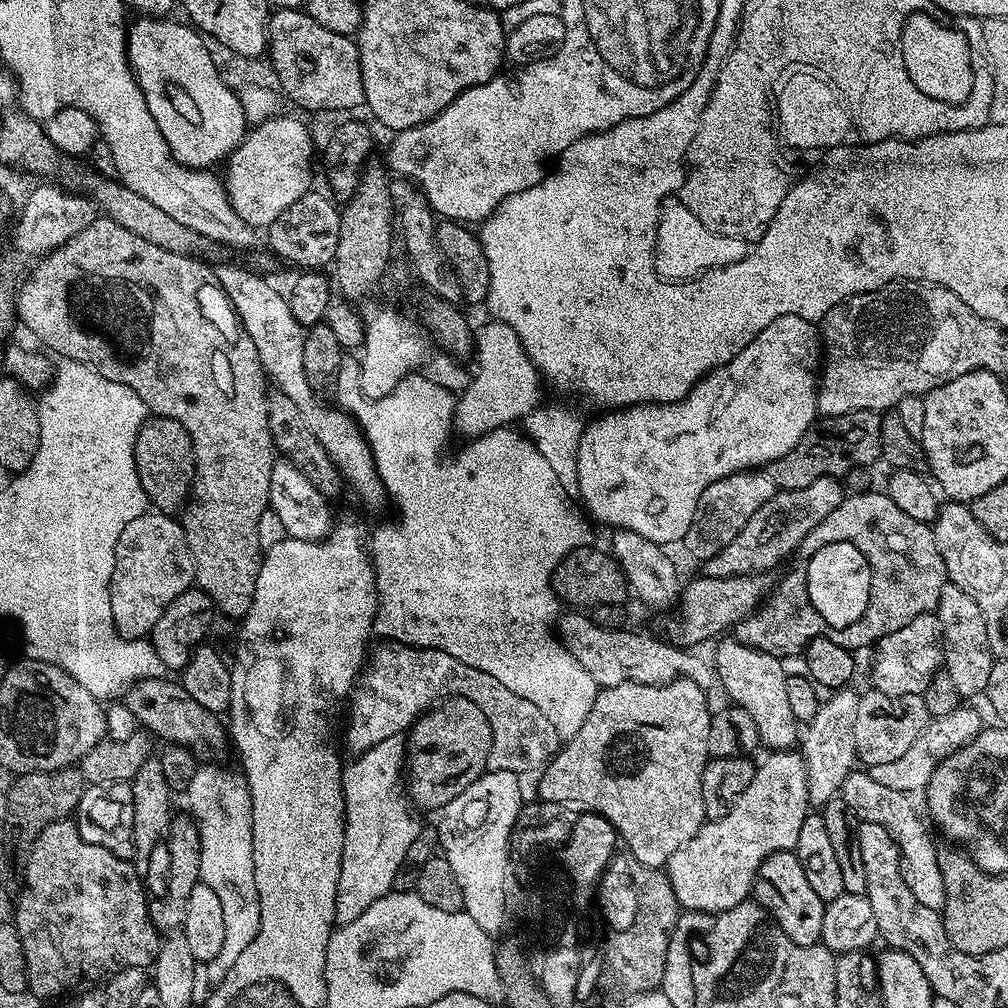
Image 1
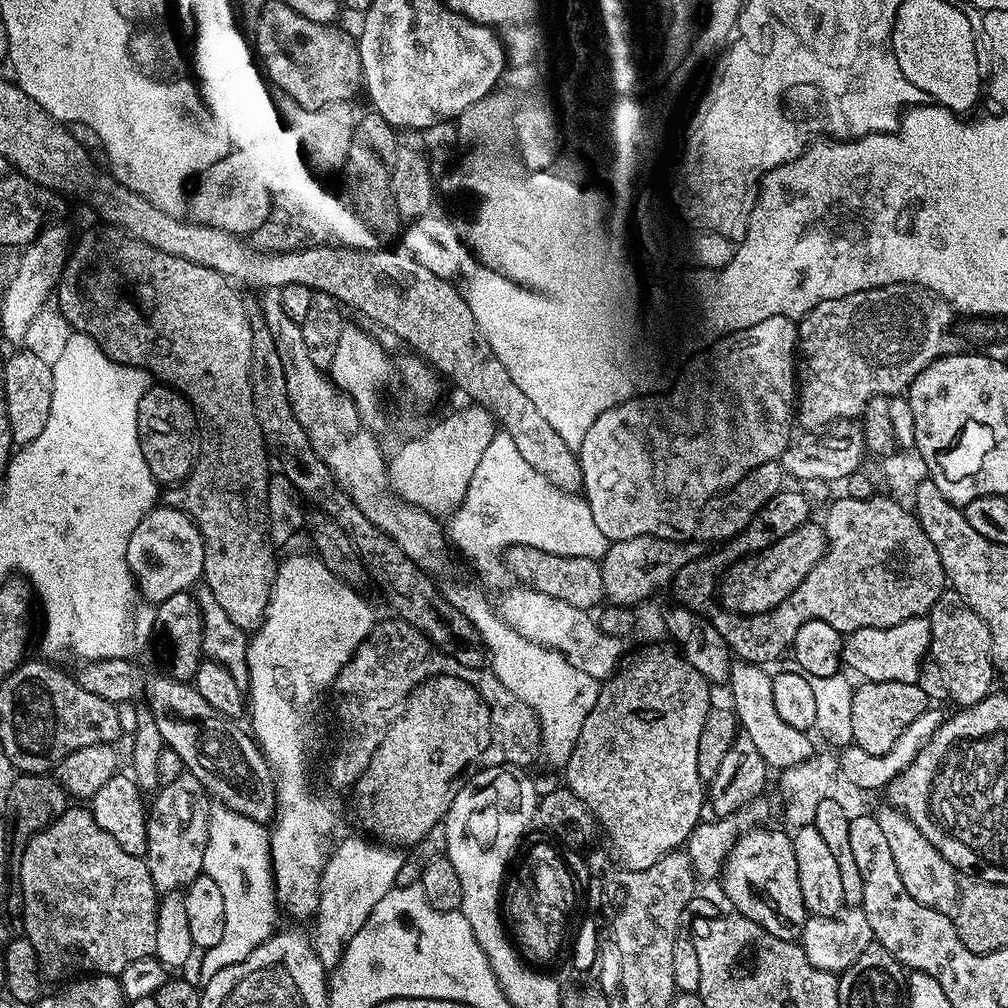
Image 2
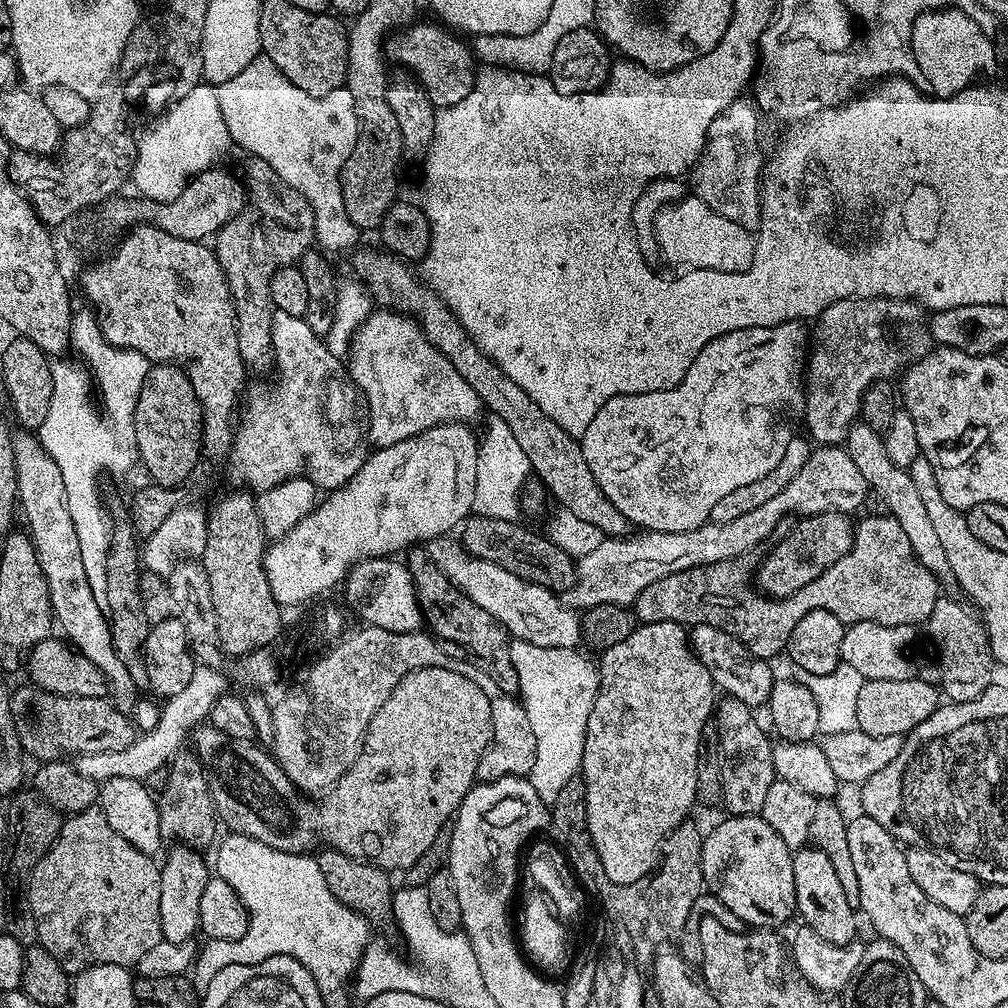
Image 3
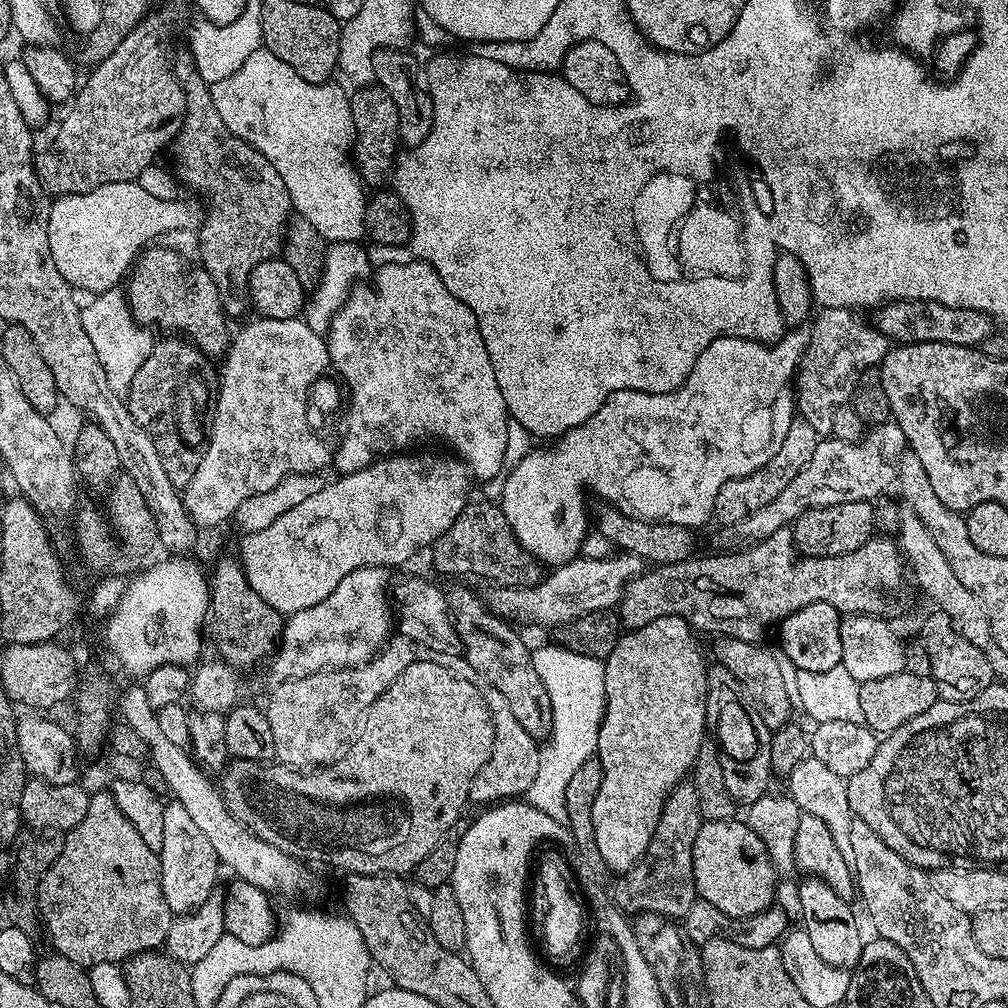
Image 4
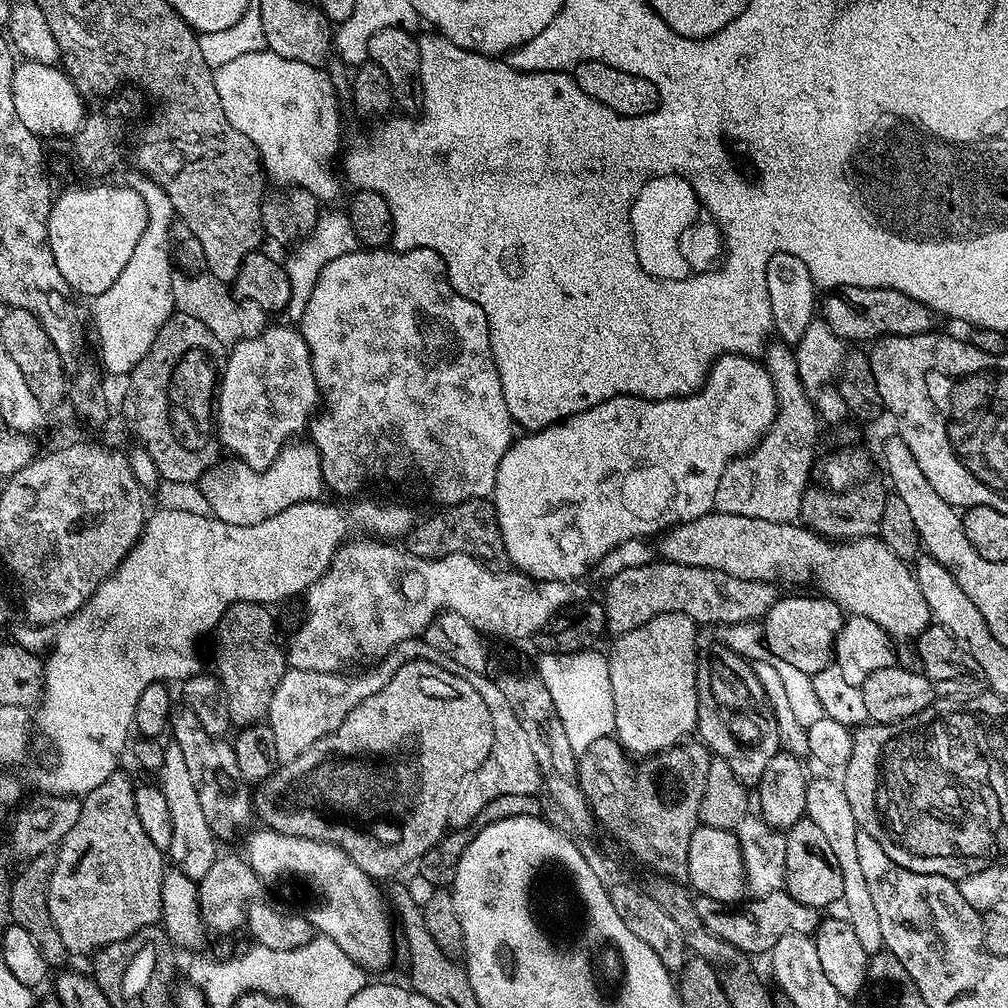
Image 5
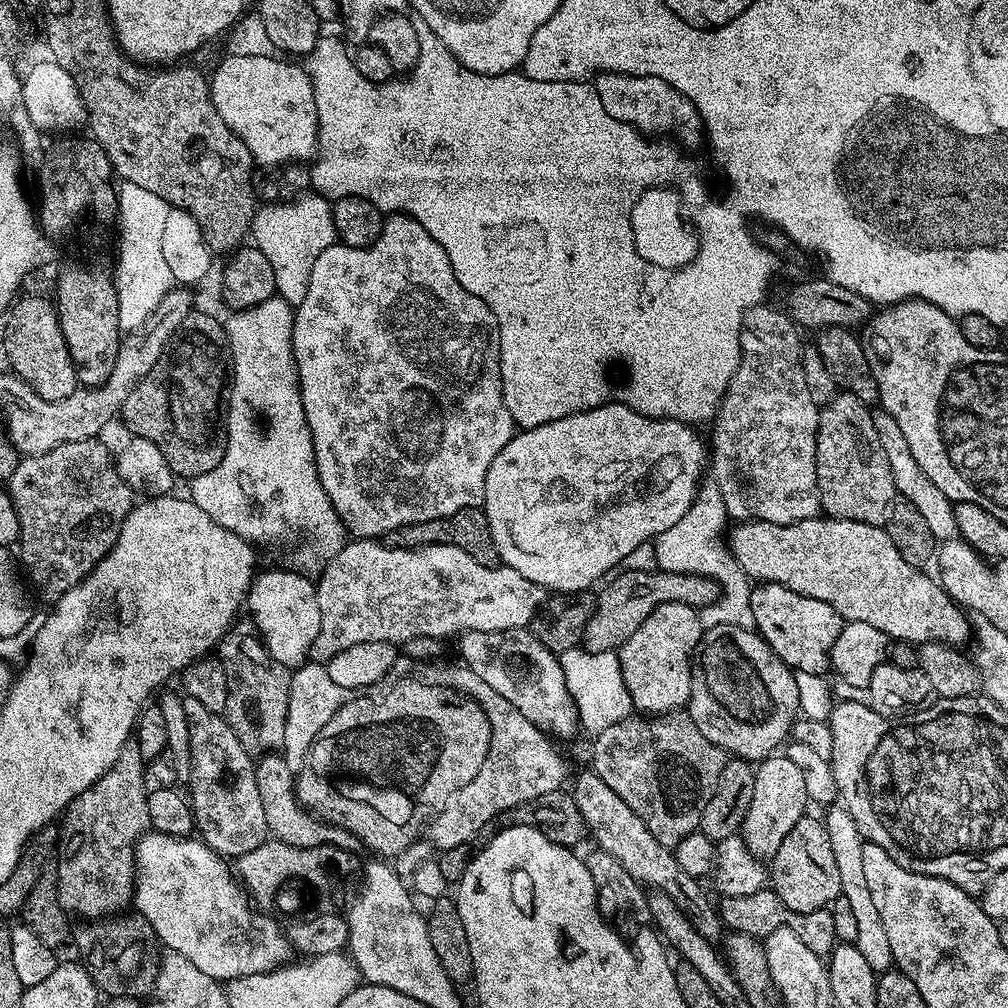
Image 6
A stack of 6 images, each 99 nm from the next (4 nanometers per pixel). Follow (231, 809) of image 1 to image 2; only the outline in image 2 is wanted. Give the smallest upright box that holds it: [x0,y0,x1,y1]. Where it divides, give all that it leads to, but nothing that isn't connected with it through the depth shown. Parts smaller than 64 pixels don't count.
[200,803,277,982]

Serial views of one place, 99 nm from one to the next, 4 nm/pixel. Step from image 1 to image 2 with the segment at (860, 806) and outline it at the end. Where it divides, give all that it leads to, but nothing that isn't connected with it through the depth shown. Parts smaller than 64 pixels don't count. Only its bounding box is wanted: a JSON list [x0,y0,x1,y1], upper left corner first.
[874,806,962,916]

